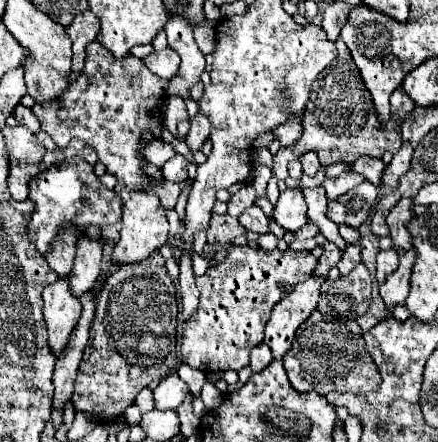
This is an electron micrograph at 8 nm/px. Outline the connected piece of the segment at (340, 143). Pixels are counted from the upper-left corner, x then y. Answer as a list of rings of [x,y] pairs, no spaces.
[[[342,38],[336,40],[336,46],[338,46],[336,60],[330,66],[326,66],[326,70],[322,70],[318,78],[312,82],[310,100],[306,104],[306,114],[302,118],[302,126],[304,126],[302,136],[290,148],[280,148],[280,152],[274,158],[272,172],[278,181],[284,181],[289,176],[287,166],[290,160],[296,160],[300,154],[309,151],[318,152],[322,164],[332,164],[338,160],[354,162],[362,154],[380,158],[384,152],[390,150],[394,154],[402,146],[400,126],[404,118],[416,108],[414,102],[410,102],[410,97],[401,86],[396,88],[390,102],[392,118],[386,124],[380,124],[370,92],[366,90],[358,74],[358,68],[354,66],[350,50],[346,48]]]

